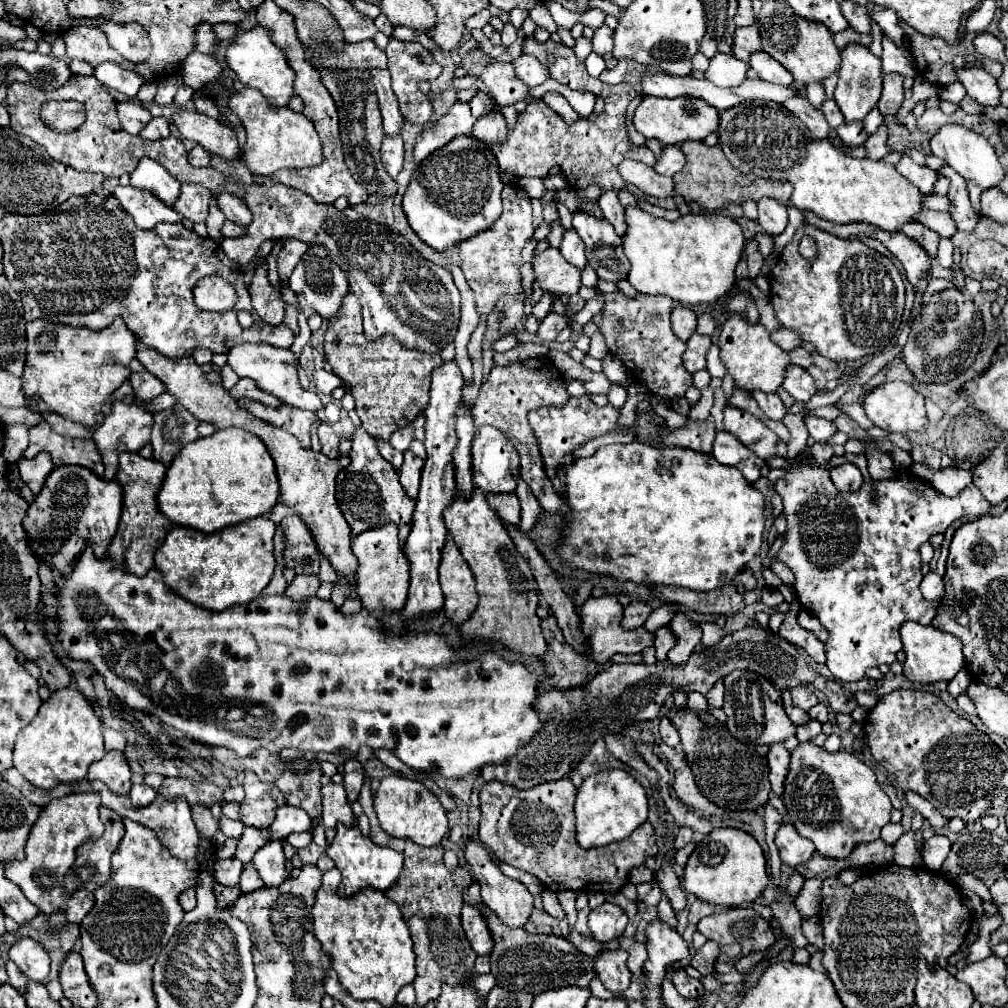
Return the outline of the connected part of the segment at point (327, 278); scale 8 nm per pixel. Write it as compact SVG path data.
M309 246L307 254L303 254L301 262L297 264L297 268L293 270L291 278L289 278L289 288L303 296L303 300L323 318L323 320L333 320L341 308L341 300L343 296L347 296L349 292L349 282L345 272L331 260L331 256L327 256L327 250L323 246Z

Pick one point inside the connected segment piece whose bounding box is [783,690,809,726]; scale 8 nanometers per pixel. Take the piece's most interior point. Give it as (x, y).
(798, 716)

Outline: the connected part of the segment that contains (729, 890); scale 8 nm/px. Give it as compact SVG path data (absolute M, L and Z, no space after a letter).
M717 828L711 834L707 834L695 848L695 852L689 856L689 862L685 866L685 878L683 888L689 894L695 894L697 898L725 906L725 908L737 908L741 904L749 904L755 898L763 894L767 886L767 870L765 870L765 856L757 840L735 828Z

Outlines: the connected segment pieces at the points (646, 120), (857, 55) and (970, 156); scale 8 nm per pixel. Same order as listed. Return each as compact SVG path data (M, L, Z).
M645 96L643 102L637 106L633 124L639 134L645 138L655 138L661 144L683 144L687 140L705 140L715 128L719 128L719 112L691 96L679 96L679 98L657 98L657 96Z
M849 44L843 52L841 52L843 64L839 68L839 80L837 80L837 88L835 88L835 102L841 108L841 114L847 122L855 122L855 120L863 120L879 102L881 96L881 60L877 56L871 54L869 48L859 46L859 44Z
M949 124L949 126L943 126L931 140L931 151L933 155L947 162L957 174L961 174L965 180L977 184L981 190L985 188L993 188L999 184L999 178L1003 178L1003 168L999 164L999 158L993 150L993 146L981 136L981 134L975 134L963 126L957 126L957 124Z

